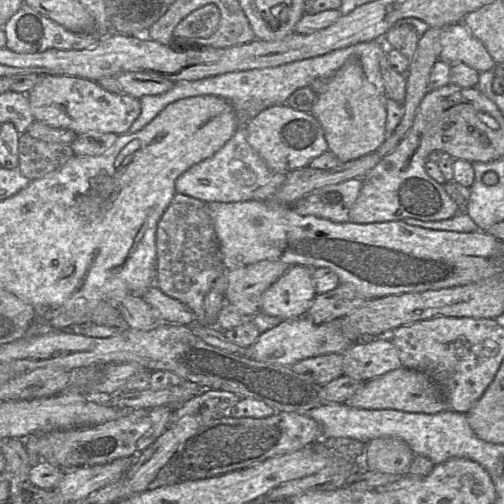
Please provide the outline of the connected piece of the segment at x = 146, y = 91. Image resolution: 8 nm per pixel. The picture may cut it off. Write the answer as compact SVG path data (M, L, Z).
M124 72L115 77L122 93L136 99L159 95L170 90L174 82L153 73Z

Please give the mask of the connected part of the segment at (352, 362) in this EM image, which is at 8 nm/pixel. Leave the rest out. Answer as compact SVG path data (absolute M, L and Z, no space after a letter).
M388 337L354 342L342 355L343 375L362 382L402 367L397 349Z

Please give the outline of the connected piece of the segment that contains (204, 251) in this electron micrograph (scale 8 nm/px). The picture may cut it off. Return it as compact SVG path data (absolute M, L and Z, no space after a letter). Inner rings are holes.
M176 193L158 222L156 248L157 265L154 286L166 296L178 300L189 308L196 318L196 323L203 323L205 296L213 289L216 279L226 275L207 204Z

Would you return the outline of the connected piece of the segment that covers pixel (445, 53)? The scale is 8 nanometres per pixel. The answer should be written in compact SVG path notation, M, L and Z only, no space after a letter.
M463 23L442 28L439 59L449 63L463 63L484 72L497 65L482 42L475 38Z

